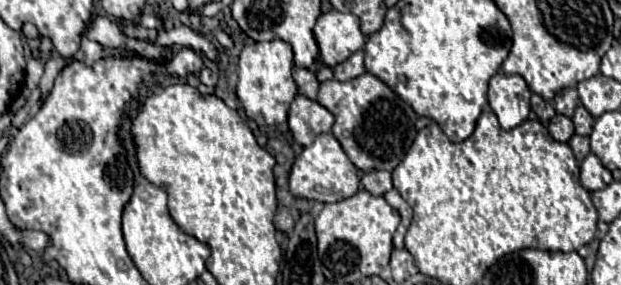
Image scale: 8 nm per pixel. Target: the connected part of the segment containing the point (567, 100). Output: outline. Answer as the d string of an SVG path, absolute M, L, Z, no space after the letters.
M564 88L564 90L560 90L558 94L556 94L556 98L554 98L554 108L556 108L556 112L558 114L564 114L564 116L572 116L574 114L574 110L576 110L576 106L578 106L578 92L576 92L576 88Z

